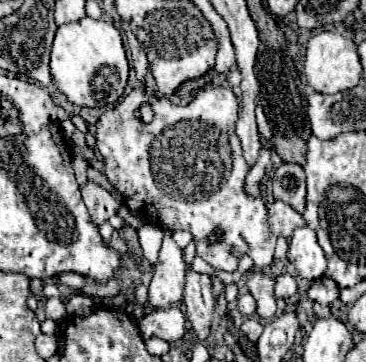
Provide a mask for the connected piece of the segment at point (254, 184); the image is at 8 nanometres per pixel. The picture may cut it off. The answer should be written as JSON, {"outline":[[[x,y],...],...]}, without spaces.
{"outline":[[[261,139],[261,153],[259,153],[259,161],[251,167],[251,171],[247,173],[247,177],[245,177],[245,193],[247,195],[251,195],[251,197],[259,197],[261,195],[261,183],[263,183],[263,177],[265,177],[265,169],[267,169],[267,163],[271,161],[269,159],[269,155],[271,155],[271,151],[265,147],[265,143],[263,143],[263,139]]]}

